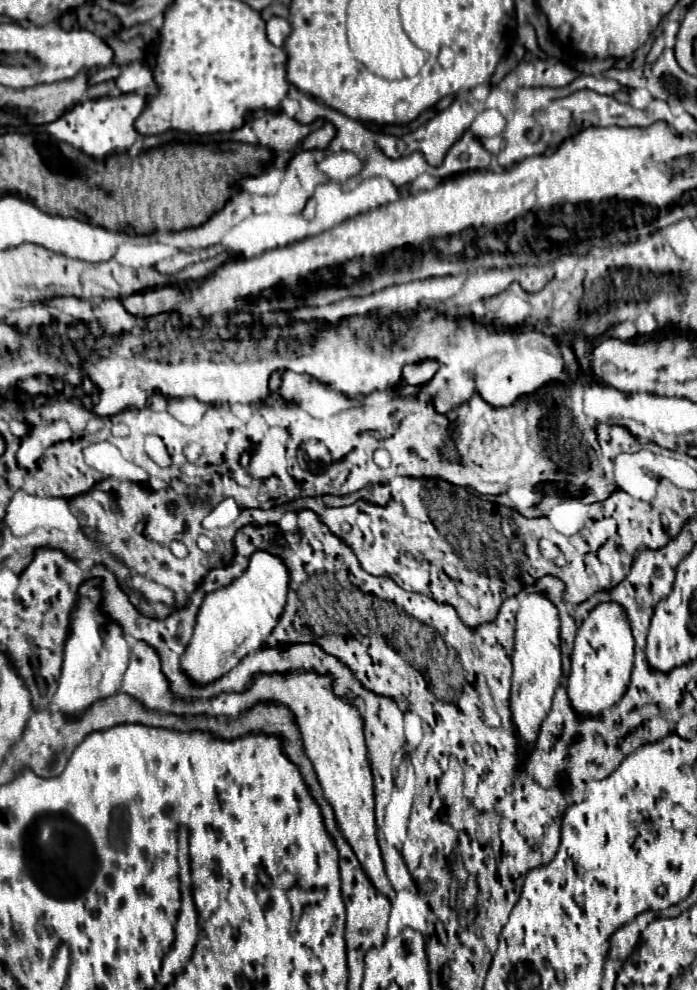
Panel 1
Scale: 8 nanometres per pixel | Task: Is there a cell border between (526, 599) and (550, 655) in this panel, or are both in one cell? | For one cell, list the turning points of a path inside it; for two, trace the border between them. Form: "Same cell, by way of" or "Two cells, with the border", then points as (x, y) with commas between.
Same cell, by way of (536, 628)

